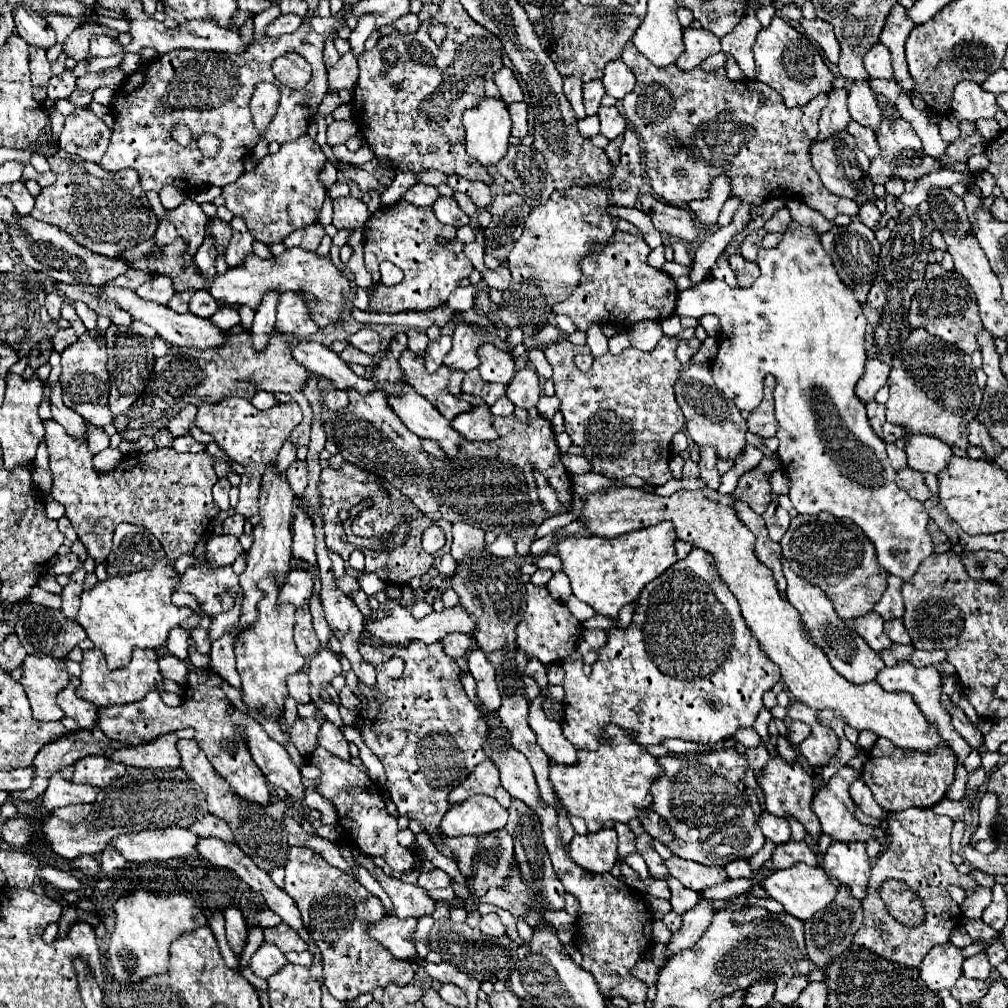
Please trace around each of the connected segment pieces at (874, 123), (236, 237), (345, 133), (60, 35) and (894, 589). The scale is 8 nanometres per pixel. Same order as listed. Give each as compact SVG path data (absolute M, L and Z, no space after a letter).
M850 83L848 93L848 111L852 119L862 123L864 127L878 129L878 123L882 119L878 103L874 99L874 93L870 91L868 83Z
M234 215L230 225L232 225L234 231L232 231L232 239L226 247L226 263L228 263L228 267L236 267L236 265L242 263L244 255L252 253L252 241L254 239L252 239L252 235L250 235L242 217Z
M350 119L350 121L334 121L332 125L328 125L326 141L328 141L330 147L344 145L354 135L358 135L358 125L354 123L354 119Z
M48 13L46 15L46 21L48 25L54 29L56 33L56 43L64 43L64 39L80 25L84 23L84 19L66 19L66 15L54 15L54 13Z
M888 577L888 589L884 591L882 599L874 605L874 611L882 615L882 619L892 619L892 617L902 617L904 615L904 603L902 603L902 585L904 581L898 577Z

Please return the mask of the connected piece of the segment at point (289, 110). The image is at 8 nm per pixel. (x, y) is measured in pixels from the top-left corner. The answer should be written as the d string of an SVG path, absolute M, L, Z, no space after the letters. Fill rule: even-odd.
M342 13L328 19L316 15L312 19L304 19L294 33L254 41L240 55L186 49L160 55L156 61L142 65L126 79L122 91L116 91L114 95L110 109L116 123L100 165L108 171L136 169L140 173L144 191L160 191L166 185L176 185L180 189L184 185L186 189L194 189L204 183L218 187L234 183L242 175L242 159L250 155L252 147L260 139L248 109L254 85L258 81L274 81L274 85L278 85L270 69L274 59L284 53L302 55L312 65L312 78L301 90L278 87L280 101L284 103L278 105L278 111L272 117L264 137L268 144L276 141L284 145L286 141L304 135L328 89L326 65L322 61L324 41L328 35L336 33L340 25L344 25ZM310 103L316 103L316 109ZM178 123L186 123L192 131L192 143L188 147L180 147L174 139L170 139L170 131ZM204 133L212 133L220 139L220 151L216 157L204 157L198 149L196 141Z

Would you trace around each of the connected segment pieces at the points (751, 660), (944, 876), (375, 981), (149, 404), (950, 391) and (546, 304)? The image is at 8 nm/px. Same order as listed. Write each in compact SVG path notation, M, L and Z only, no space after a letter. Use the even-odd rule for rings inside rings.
M692 549L690 555L678 563L674 563L674 567L670 567L670 571L666 571L666 575L660 575L658 579L654 579L654 583L646 585L642 589L642 595L636 601L636 611L632 617L630 627L626 629L610 629L608 631L608 643L598 651L598 659L592 665L592 673L586 677L582 671L582 657L574 651L564 663L564 719L562 719L562 731L564 737L574 743L576 749L588 749L594 751L598 749L598 735L604 733L604 727L608 724L616 724L626 729L626 731L640 731L640 743L642 745L658 745L664 739L682 739L682 741L702 741L702 743L716 743L720 739L728 739L736 733L738 727L752 727L754 719L758 717L758 711L762 709L762 695L766 691L770 691L774 687L774 683L778 683L778 667L762 653L762 649L758 647L758 641L754 639L754 635L750 633L750 629L746 627L746 621L742 619L740 607L736 597L732 595L732 591L726 587L726 583L722 583L722 579L716 575L714 569L714 559L704 551L704 549Z
M906 809L900 813L888 813L888 825L890 825L890 847L882 851L880 857L876 857L872 867L872 877L868 881L868 893L862 899L864 907L864 921L862 927L854 935L854 943L862 945L876 955L890 959L894 963L906 965L906 967L920 967L926 953L940 943L948 943L948 937L956 925L962 919L960 907L952 901L946 887L956 885L962 889L976 889L978 883L970 875L962 875L956 871L956 865L950 861L952 849L950 849L950 831L952 831L952 819L936 815L932 809ZM886 879L898 879L906 881L912 891L918 891L920 899L926 907L926 919L918 927L904 927L898 921L890 919L882 899L878 897L878 887Z
M290 847L286 861L286 889L302 913L304 927L316 941L324 957L324 977L328 991L350 1001L360 993L372 993L376 987L398 983L404 987L414 977L414 969L406 961L398 961L382 945L368 935L368 925L382 919L386 909L382 901L368 893L354 877L328 865L320 853L306 847Z
M238 325L230 331L230 339L226 347L206 349L206 351L190 349L190 347L170 347L166 357L156 359L150 383L146 385L146 391L138 397L134 407L122 413L122 417L114 417L114 427L124 441L136 443L142 435L148 437L156 435L166 425L166 421L188 403L198 407L200 403L220 403L222 399L228 397L252 399L258 391L290 393L304 413L302 423L290 433L290 439L296 447L302 447L310 443L310 431L314 423L312 407L302 393L306 379L308 379L308 371L294 361L288 347L288 339L284 335L274 333L270 337L270 345L266 347L266 351L256 353L252 349L250 333L246 333Z
M914 329L892 361L888 385L890 399L886 403L886 419L890 423L900 423L914 433L936 437L950 447L970 447L966 427L982 403L982 389L976 383L970 355L952 343L928 335L924 329Z
M588 185L588 187L572 187L572 189L566 189L566 191L554 191L546 205L532 209L530 217L526 219L522 237L516 241L514 249L508 255L508 269L512 273L512 283L504 291L502 303L498 305L500 321L506 327L510 327L510 329L520 327L524 331L524 335L534 335L544 325L554 325L552 307L556 303L562 303L564 299L568 299L572 295L572 291L578 287L578 281L580 281L580 275L582 275L580 267L578 267L580 259L586 253L590 253L592 249L602 247L602 243L606 243L616 230L629 232L640 237L640 231L632 223L624 219L612 219L612 217L606 215L608 201L610 201L610 197L602 187Z

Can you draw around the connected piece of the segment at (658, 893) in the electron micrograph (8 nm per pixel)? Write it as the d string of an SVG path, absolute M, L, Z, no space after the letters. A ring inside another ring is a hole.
M651 877L648 881L639 879L636 883L637 889L641 889L656 898L670 900L671 893L666 881Z

